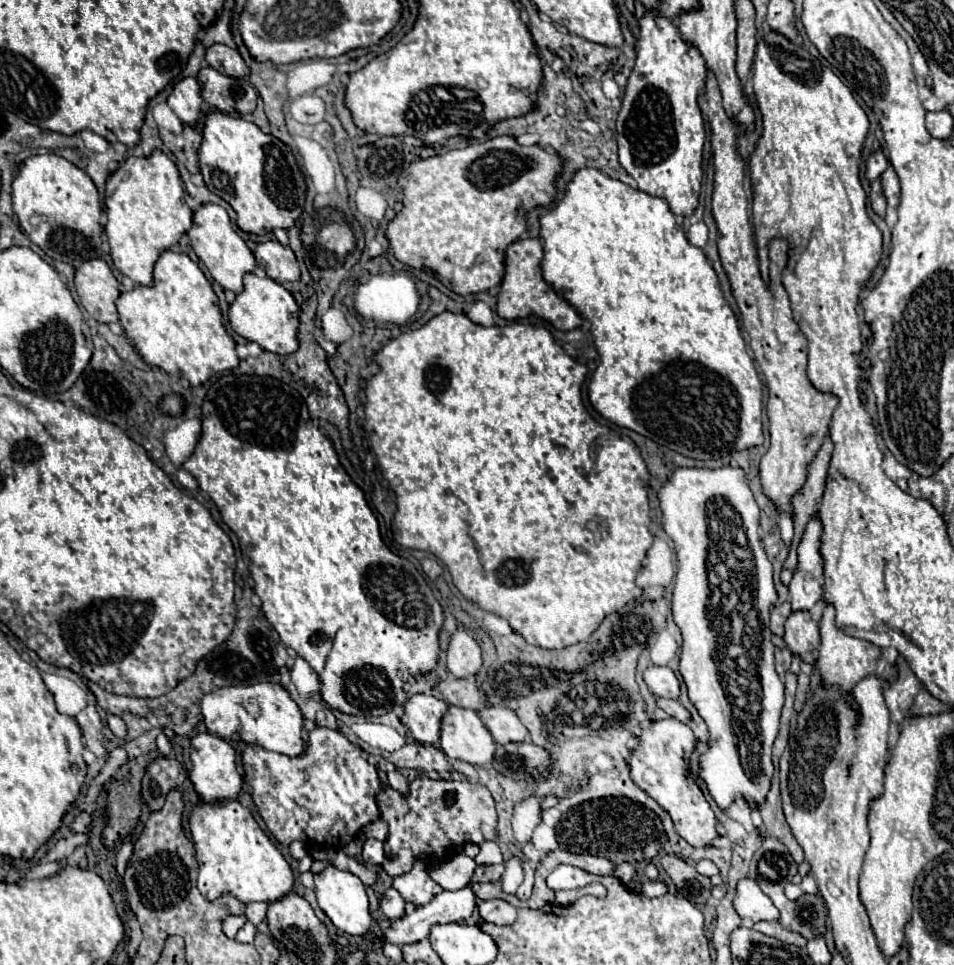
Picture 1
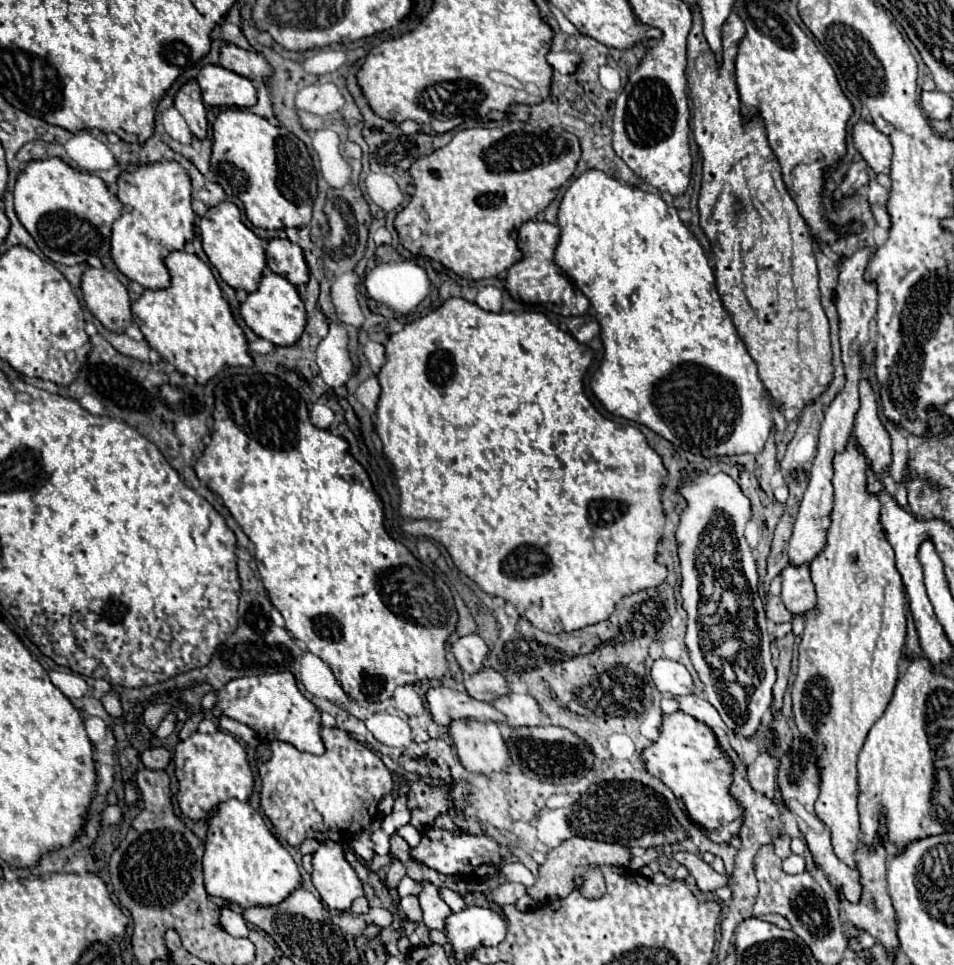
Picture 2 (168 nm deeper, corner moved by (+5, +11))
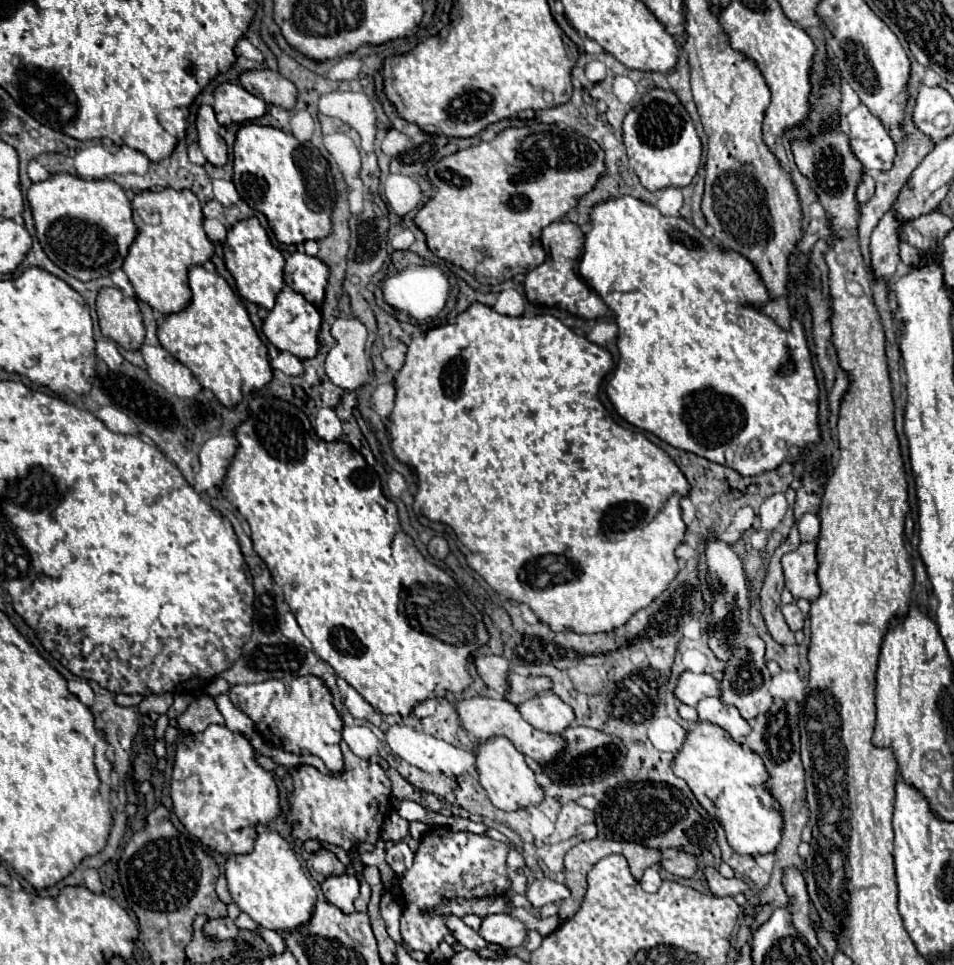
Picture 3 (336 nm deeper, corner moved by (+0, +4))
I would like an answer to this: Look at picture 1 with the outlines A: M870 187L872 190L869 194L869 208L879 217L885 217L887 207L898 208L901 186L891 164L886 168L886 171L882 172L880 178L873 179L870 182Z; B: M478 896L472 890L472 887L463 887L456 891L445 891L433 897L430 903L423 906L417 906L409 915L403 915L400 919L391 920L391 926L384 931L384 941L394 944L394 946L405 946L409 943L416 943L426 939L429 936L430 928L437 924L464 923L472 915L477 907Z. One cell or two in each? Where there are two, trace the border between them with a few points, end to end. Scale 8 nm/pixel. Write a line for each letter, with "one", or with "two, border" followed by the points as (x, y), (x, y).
A: two, border (880, 178), (880, 186), (887, 206)
B: one

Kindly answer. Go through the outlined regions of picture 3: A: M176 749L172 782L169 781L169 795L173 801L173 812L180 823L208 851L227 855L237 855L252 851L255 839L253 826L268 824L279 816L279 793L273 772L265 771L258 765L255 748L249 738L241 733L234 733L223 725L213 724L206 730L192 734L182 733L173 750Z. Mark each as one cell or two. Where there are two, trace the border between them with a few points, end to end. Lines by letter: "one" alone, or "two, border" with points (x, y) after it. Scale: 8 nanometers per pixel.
A: one

